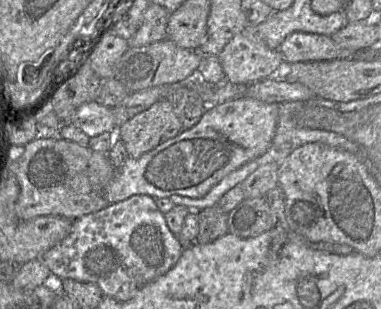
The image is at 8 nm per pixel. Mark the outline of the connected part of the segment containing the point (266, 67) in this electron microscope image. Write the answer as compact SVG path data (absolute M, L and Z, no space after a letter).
M250 24L225 45L218 58L225 79L245 85L273 77L283 62L280 52L269 48Z

